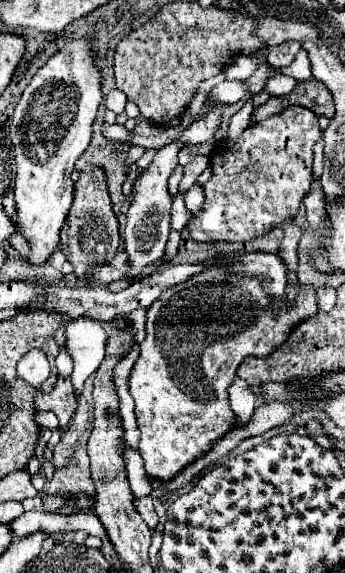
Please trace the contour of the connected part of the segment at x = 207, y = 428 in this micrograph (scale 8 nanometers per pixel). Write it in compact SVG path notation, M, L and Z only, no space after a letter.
M210 265L206 267L202 273L198 275L192 275L188 281L182 281L166 291L160 293L160 297L150 305L148 309L148 321L146 321L146 337L142 343L138 343L140 347L140 355L136 359L136 365L130 373L130 381L128 381L128 387L130 387L130 395L134 397L134 403L136 403L136 423L138 423L138 429L140 429L140 445L138 445L138 451L144 459L144 469L146 473L150 475L156 475L158 479L170 479L174 477L178 471L182 471L188 463L192 463L194 459L198 459L200 455L204 455L220 437L224 437L228 431L232 431L236 427L236 415L234 411L230 409L230 399L228 399L228 387L234 383L234 373L240 365L240 361L246 357L246 355L270 355L274 349L278 349L278 345L282 345L286 341L286 337L290 335L290 331L300 325L302 321L306 321L310 315L318 313L318 303L316 303L316 287L314 285L302 285L302 283L296 283L296 289L298 289L298 295L296 295L296 301L292 307L288 307L288 297L284 295L282 299L278 299L278 303L266 293L262 281L254 275L246 275L246 273L232 273L228 271L224 265Z

